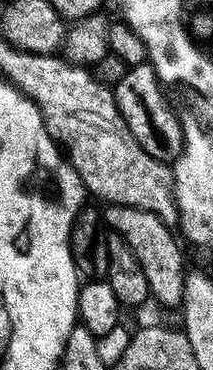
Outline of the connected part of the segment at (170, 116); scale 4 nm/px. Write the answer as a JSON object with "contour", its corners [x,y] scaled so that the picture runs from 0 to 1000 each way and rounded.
{"contour":[[[700,165],[606,181],[577,214],[526,241],[563,314],[582,314],[582,335],[601,335],[601,357],[620,357],[620,368],[638,368],[638,389],[657,389],[657,400],[676,400],[676,411],[695,411],[695,422],[784,443],[817,441],[854,416],[845,324]]]}

